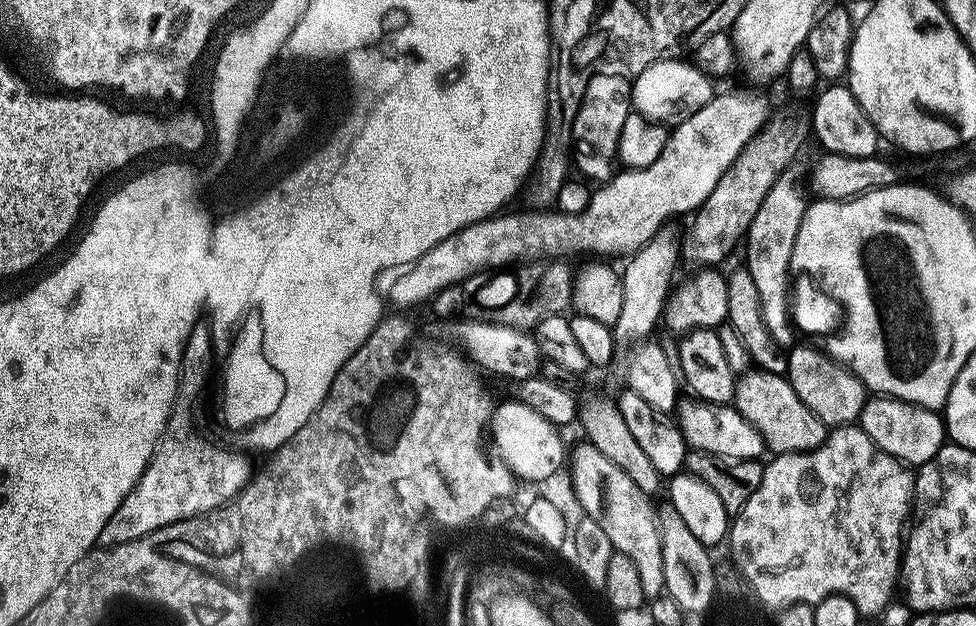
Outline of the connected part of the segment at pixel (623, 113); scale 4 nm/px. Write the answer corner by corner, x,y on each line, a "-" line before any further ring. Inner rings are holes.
598,74
598,78
592,79
590,86
582,89
582,96
584,101
581,102
580,108
575,109
575,116
572,122
572,138
574,144
574,164
585,172
585,177
593,176
594,179
600,180
596,182
607,182
612,179
614,175
614,167
612,168
612,160
614,164
614,155
616,151
616,143
620,140
622,126
626,126
626,118
633,111
632,104
632,85
629,77
621,74
615,76
614,74

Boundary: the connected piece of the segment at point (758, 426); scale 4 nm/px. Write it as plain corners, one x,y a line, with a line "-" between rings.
748,370
735,381
734,407
740,417
760,435
769,453
809,452
817,448
829,434
829,429
790,386
787,375
779,376
763,370

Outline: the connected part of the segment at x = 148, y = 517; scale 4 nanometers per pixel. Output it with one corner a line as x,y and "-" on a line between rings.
201,434
196,440
161,439
156,455
148,463
136,487
117,508
113,508
113,516
98,537
99,547
129,544
162,526
221,508
239,496
253,472
254,468
248,465
242,453
211,444
207,435

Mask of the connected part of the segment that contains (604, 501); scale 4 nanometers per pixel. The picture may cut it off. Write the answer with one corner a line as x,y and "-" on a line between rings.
581,442
570,452
570,468
572,464
572,488
576,491
576,500
584,507
583,511
592,516
606,530
606,538
610,538
615,551
626,554
634,567
638,569
638,578
642,580
645,597
655,598
664,592
664,575
662,574
662,542
660,527
656,523
656,513
647,495
624,471
602,450
590,443

